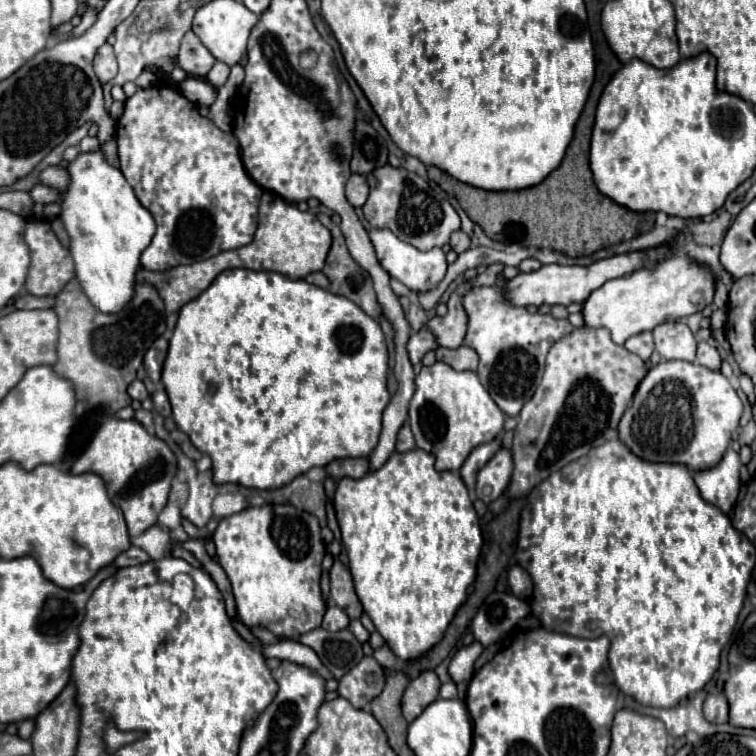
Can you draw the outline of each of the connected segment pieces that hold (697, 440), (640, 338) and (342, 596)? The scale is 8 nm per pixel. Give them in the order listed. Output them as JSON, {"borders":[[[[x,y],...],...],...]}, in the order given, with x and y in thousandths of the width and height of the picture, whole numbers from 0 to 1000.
{"borders":[[[[876,478],[849,501],[836,538],[823,549],[817,578],[854,610],[902,612],[915,623],[937,620],[963,594],[981,541],[974,515],[952,491],[913,478]]],[[[844,440],[844,443],[839,443],[839,446],[833,446],[831,451],[828,451],[828,456],[825,456],[831,464],[836,464],[836,467],[841,467],[844,472],[849,472],[852,478],[857,478],[860,475],[860,470],[862,470],[862,464],[865,464],[865,451],[862,451],[862,440]]],[[[442,742],[439,753],[437,753],[437,776],[439,776],[437,792],[442,795],[442,800],[455,806],[463,819],[476,819],[479,800],[468,784],[466,761],[463,761],[460,750],[455,750],[450,742]]]]}

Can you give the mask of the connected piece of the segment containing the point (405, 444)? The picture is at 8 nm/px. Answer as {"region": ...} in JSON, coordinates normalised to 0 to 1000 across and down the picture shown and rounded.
{"region":[[[534,560],[532,567],[529,567],[529,573],[526,573],[524,594],[534,599],[534,597],[542,597],[542,594],[548,594],[548,591],[550,591],[550,589],[548,589],[548,578],[545,578],[545,573],[542,573],[542,562]]]}

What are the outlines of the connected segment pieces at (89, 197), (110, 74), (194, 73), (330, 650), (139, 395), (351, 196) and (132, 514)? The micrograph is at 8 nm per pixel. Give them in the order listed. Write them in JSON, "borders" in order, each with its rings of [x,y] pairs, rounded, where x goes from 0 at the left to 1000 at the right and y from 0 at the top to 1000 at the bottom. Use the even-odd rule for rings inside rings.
{"borders":[[[[135,197],[106,202],[87,221],[93,242],[82,258],[79,290],[93,311],[93,335],[101,348],[101,366],[135,414],[156,414],[177,390],[177,366],[185,337],[198,324],[206,298],[196,276],[180,263],[177,250],[161,226],[146,218]]],[[[138,57],[130,67],[127,67],[127,75],[124,75],[124,94],[127,94],[127,102],[132,104],[132,110],[143,110],[153,102],[156,97],[156,83],[153,83],[153,75],[151,75],[151,65],[146,57]]],[[[257,41],[246,44],[238,60],[238,73],[235,73],[235,83],[238,89],[251,99],[251,102],[265,102],[270,104],[272,97],[280,91],[283,86],[283,75],[280,70],[267,60],[267,54],[259,49]]],[[[415,832],[410,837],[402,837],[399,843],[389,843],[386,848],[394,848],[415,858],[426,880],[444,898],[458,893],[481,869],[479,851],[460,832],[444,835],[444,837],[437,837],[431,832]]],[[[180,501],[180,504],[175,504],[175,507],[172,507],[172,515],[169,515],[169,522],[172,522],[175,528],[183,528],[183,530],[190,530],[190,528],[196,525],[196,517],[193,517],[190,507]]],[[[466,231],[458,242],[458,261],[468,274],[479,274],[487,263],[487,242],[481,231]]],[[[140,554],[127,570],[116,594],[95,615],[95,626],[130,626],[143,647],[146,663],[164,679],[172,710],[180,710],[206,694],[212,676],[222,665],[228,634],[233,631],[233,602],[209,578],[198,575],[180,554]]]]}

